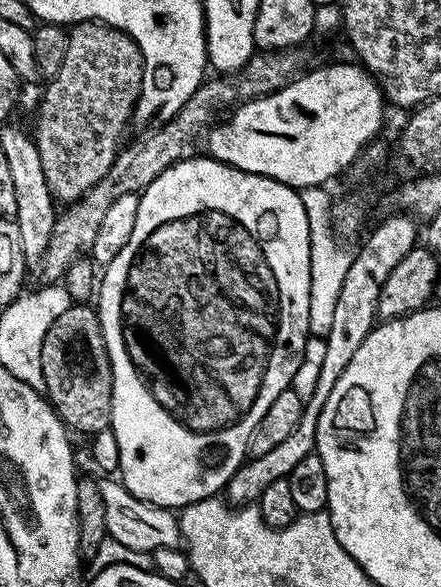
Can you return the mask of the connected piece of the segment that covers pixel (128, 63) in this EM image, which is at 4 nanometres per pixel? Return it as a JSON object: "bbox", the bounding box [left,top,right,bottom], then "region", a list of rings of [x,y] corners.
{"bbox":[35,20,143,206],"region":[[[88,20],[72,25],[68,34],[67,55],[56,76],[46,83],[49,85],[37,108],[35,131],[39,159],[43,161],[43,175],[47,178],[47,190],[51,190],[54,201],[65,206],[87,194],[87,190],[91,190],[91,186],[95,186],[95,182],[99,182],[99,178],[111,170],[111,162],[115,162],[126,139],[125,127],[130,127],[133,109],[141,97],[143,78],[143,54],[137,43],[123,30]]]}

